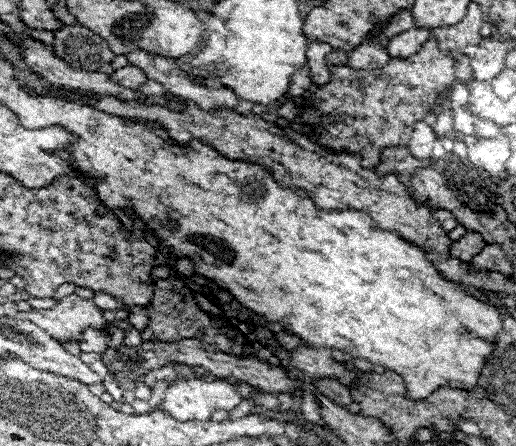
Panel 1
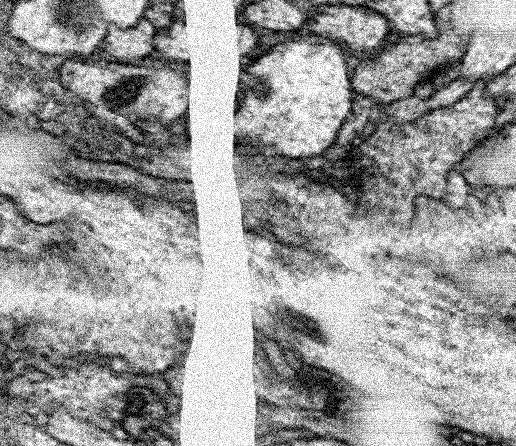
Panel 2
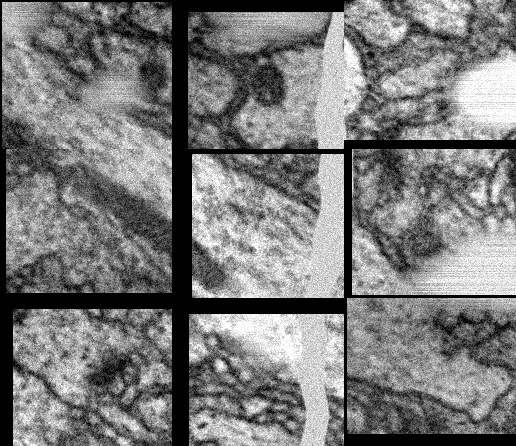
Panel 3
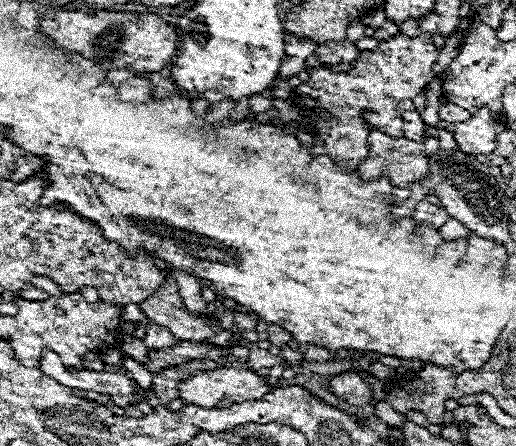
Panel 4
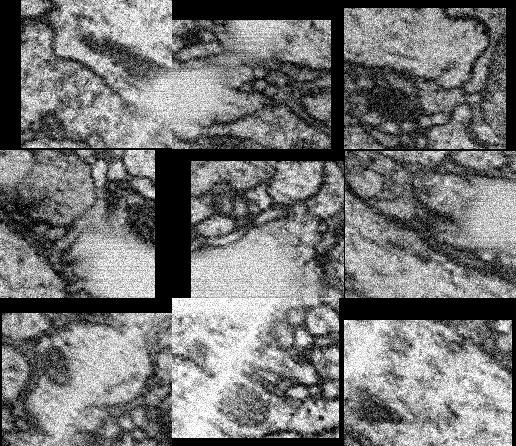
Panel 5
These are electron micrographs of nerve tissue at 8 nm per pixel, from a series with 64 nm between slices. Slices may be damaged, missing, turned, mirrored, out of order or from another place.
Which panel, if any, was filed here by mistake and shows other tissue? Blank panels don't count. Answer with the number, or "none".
none

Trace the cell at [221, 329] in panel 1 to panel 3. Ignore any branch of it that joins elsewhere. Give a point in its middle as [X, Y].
[165, 333]

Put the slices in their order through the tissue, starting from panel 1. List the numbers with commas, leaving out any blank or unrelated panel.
1, 2, 4, 5, 3

